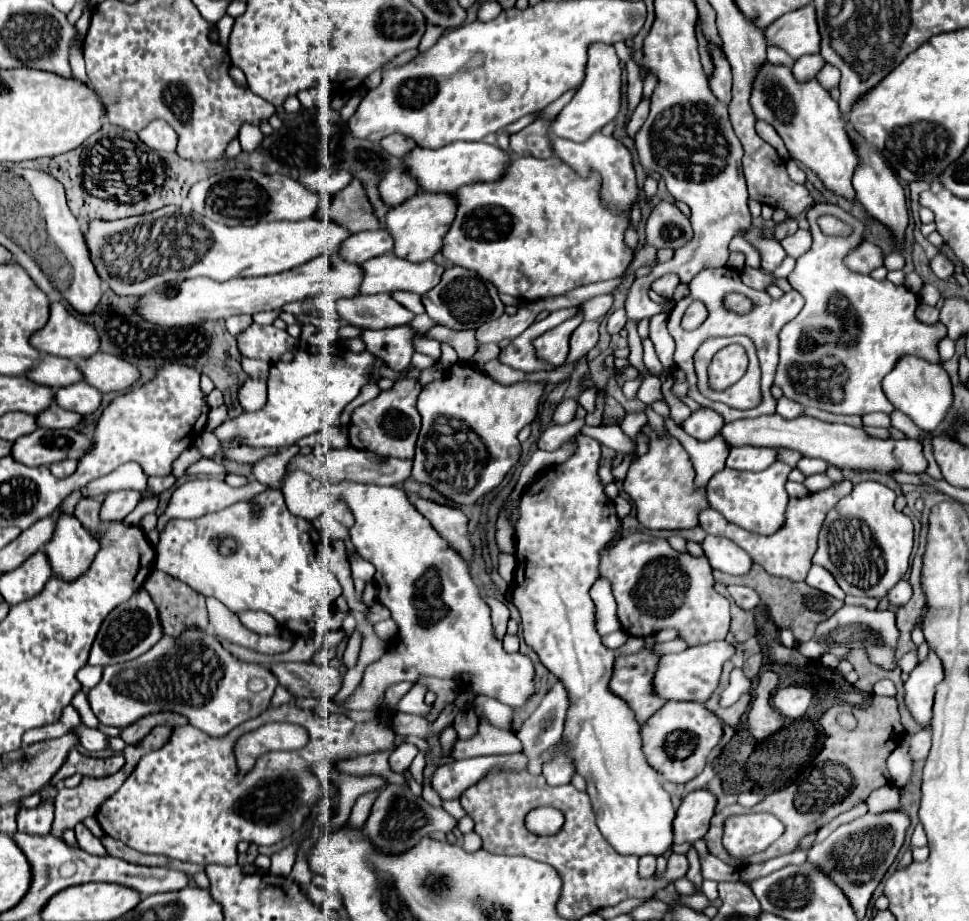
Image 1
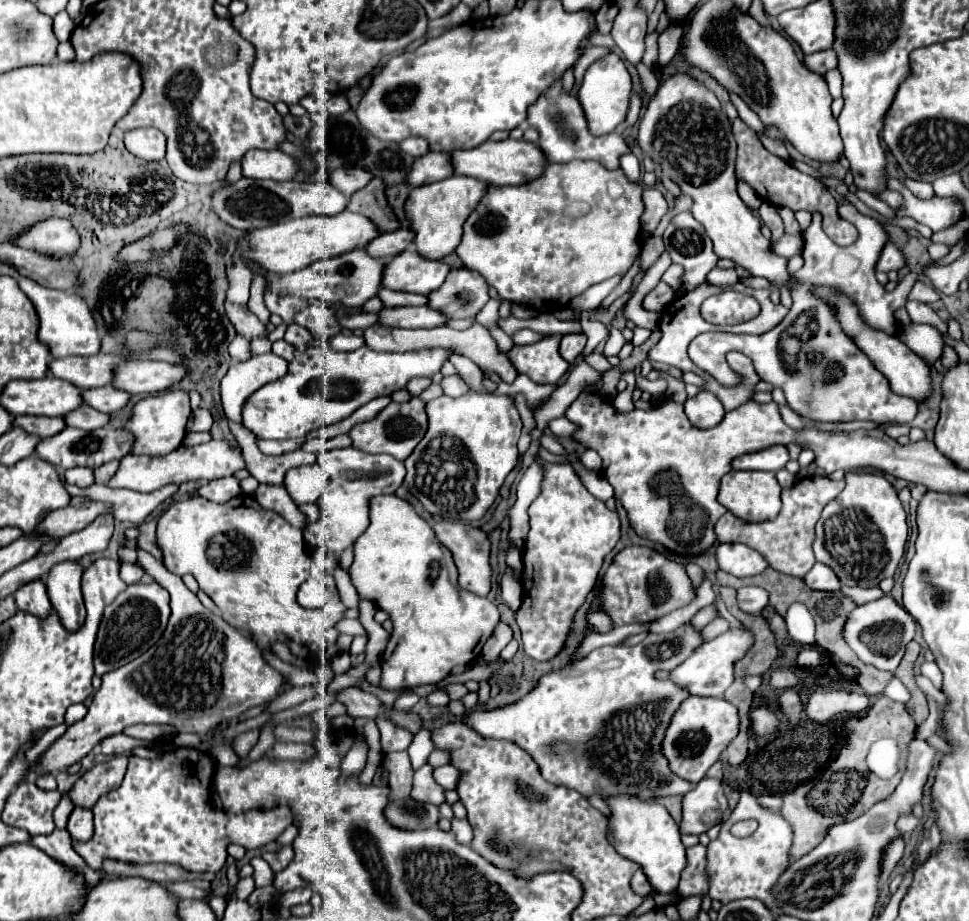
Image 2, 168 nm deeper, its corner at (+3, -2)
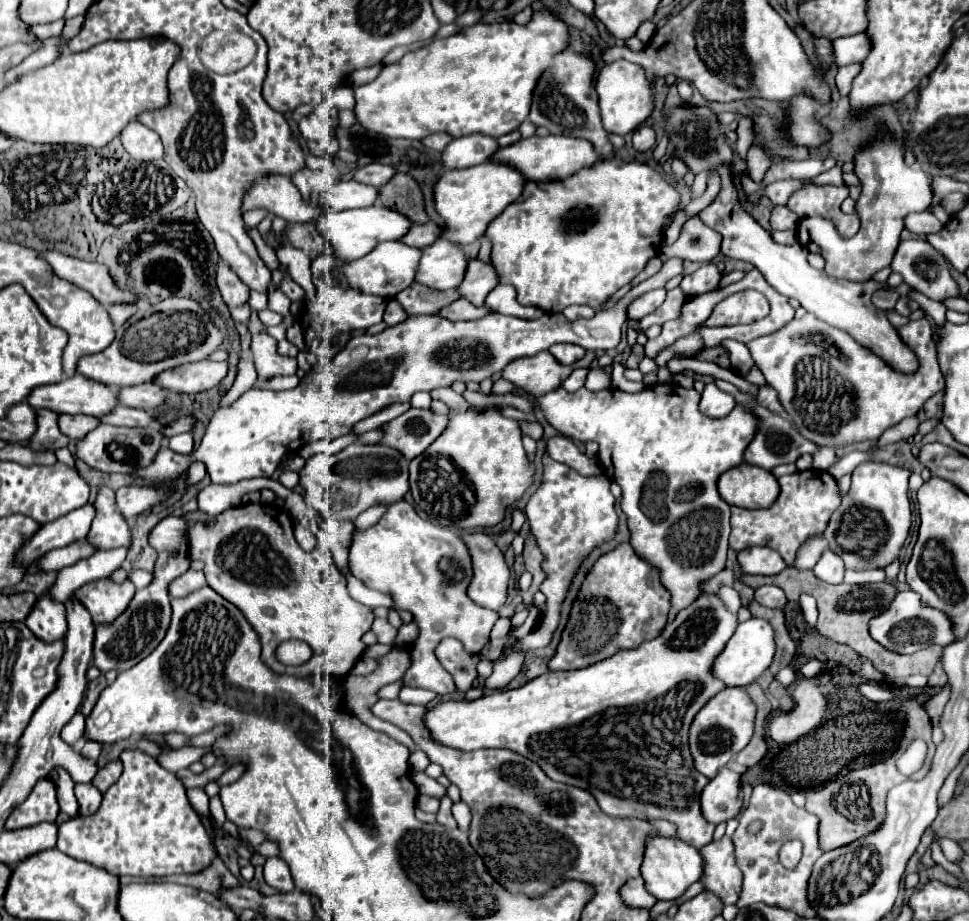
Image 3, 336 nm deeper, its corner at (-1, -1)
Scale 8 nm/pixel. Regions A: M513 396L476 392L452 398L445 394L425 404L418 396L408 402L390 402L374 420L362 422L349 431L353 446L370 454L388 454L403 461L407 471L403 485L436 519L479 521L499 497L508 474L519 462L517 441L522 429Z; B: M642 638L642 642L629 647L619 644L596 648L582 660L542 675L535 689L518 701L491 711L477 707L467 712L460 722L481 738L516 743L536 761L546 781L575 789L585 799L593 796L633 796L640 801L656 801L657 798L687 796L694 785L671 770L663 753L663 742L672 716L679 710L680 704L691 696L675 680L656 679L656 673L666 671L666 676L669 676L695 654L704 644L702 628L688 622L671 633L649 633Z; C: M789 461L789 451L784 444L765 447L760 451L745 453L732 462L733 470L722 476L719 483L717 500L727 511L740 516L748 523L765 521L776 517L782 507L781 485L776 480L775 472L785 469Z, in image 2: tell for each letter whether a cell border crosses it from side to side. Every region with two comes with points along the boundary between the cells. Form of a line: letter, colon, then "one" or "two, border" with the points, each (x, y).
A: two, border (426, 404), (427, 428), (423, 437), (403, 461)
B: one
C: two, border (733, 470), (751, 469), (774, 472)

